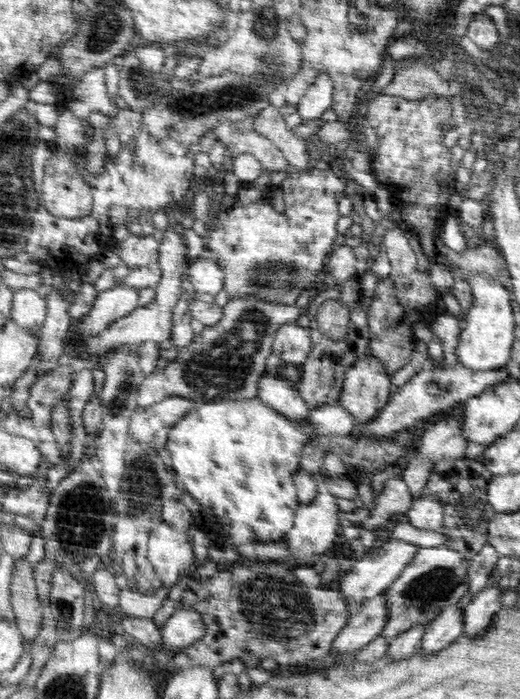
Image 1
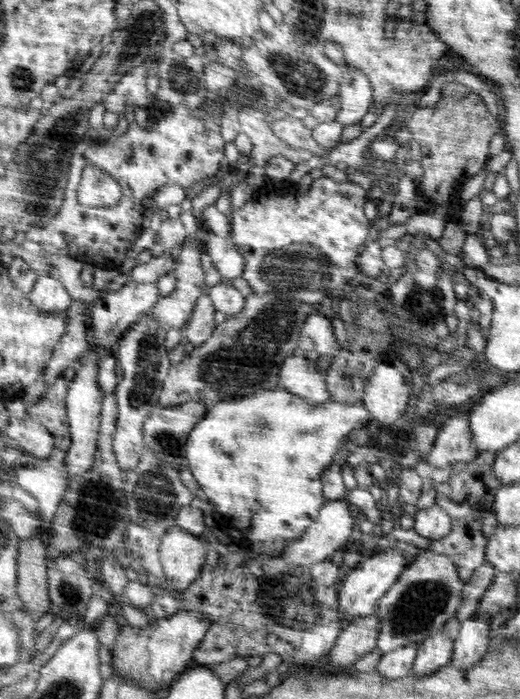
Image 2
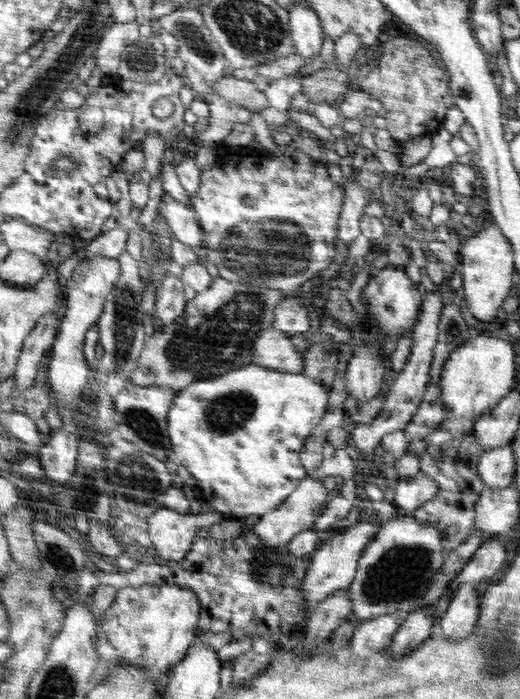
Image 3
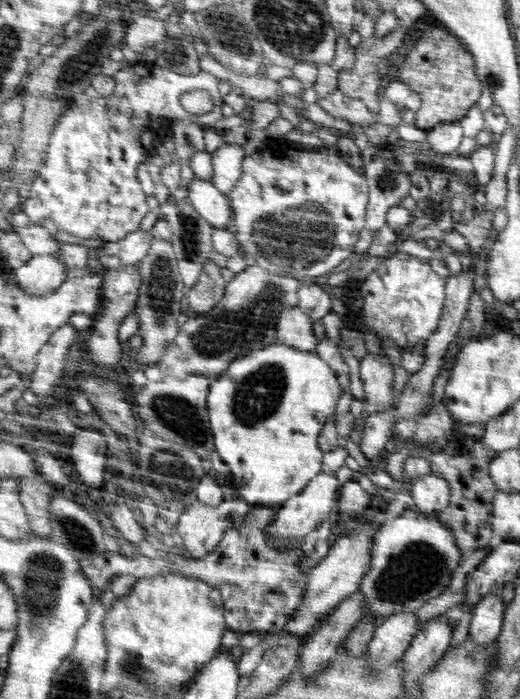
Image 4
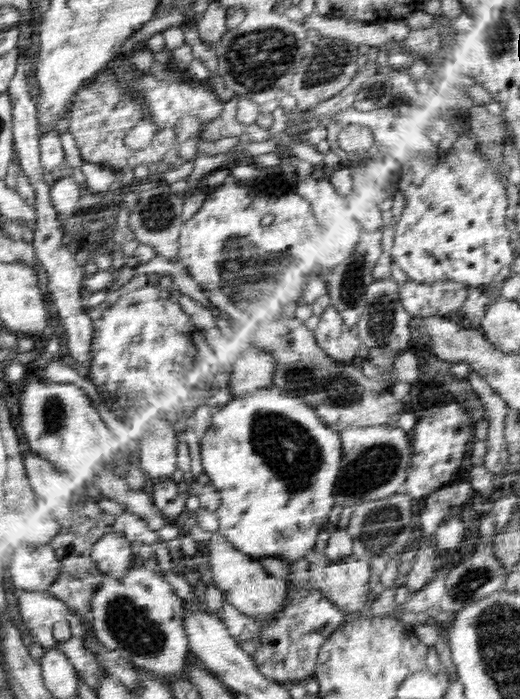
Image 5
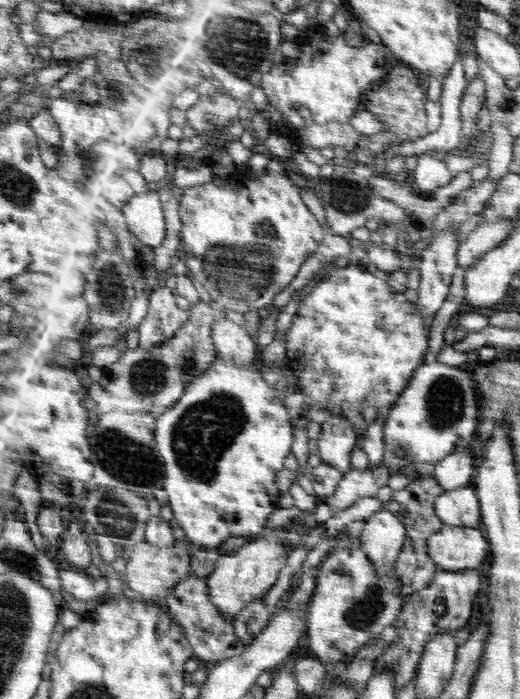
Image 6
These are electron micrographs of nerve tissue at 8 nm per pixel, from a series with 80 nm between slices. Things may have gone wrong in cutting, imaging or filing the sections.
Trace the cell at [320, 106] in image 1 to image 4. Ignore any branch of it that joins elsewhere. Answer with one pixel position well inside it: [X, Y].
[339, 4]

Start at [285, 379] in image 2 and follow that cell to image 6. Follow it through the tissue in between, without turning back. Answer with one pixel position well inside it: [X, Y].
[232, 342]

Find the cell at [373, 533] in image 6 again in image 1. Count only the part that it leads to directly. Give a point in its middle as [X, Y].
[427, 515]

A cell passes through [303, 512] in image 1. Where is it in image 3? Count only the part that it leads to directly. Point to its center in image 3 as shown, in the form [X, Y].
[277, 528]

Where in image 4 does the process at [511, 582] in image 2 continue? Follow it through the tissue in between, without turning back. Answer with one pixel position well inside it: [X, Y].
[503, 565]

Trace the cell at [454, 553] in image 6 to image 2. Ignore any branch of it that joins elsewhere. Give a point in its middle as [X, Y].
[512, 548]

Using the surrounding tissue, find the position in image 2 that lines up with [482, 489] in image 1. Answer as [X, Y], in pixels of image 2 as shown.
[495, 489]

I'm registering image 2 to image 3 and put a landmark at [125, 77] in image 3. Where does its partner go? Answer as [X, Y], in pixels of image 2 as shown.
[167, 97]

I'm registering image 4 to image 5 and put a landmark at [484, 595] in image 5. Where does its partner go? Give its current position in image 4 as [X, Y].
[57, 539]

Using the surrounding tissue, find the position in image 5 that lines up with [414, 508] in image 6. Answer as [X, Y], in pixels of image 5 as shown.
[85, 533]

